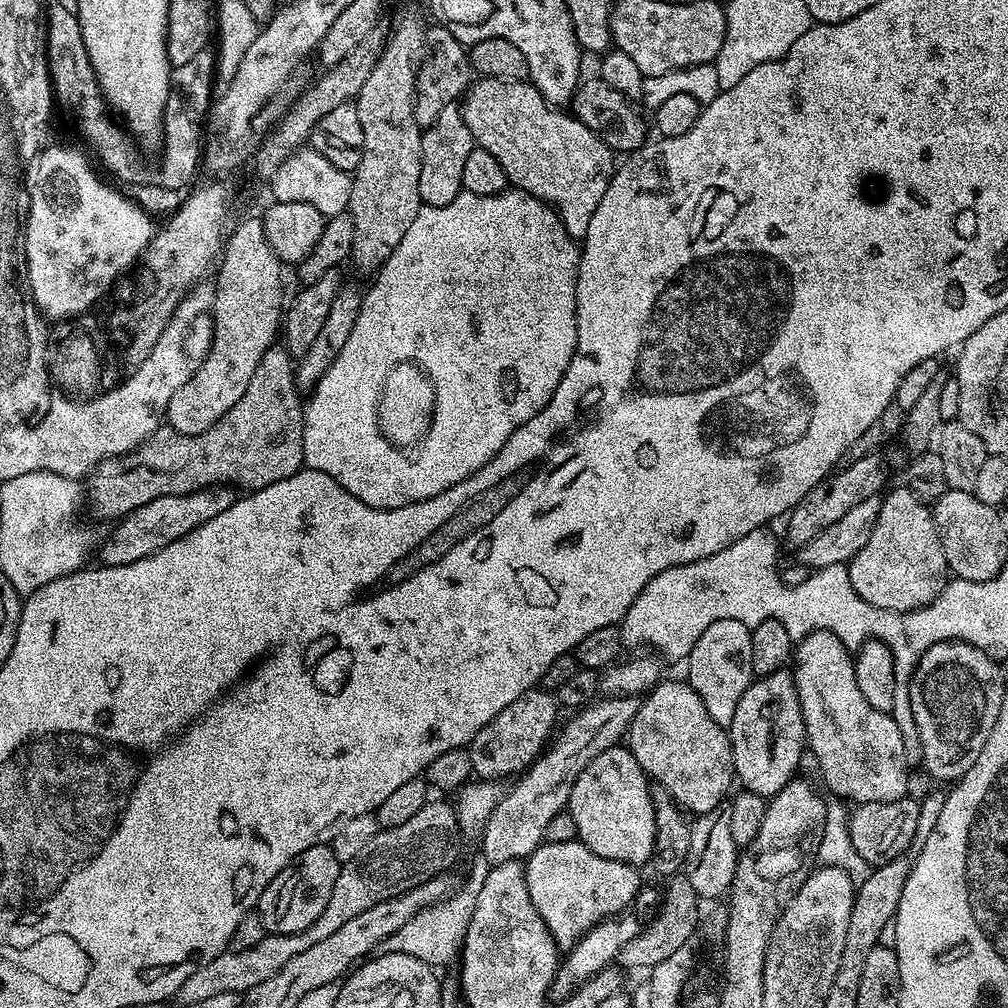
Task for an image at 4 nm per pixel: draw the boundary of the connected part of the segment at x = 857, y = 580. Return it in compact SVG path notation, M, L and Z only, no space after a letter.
M907 486L890 492L880 501L878 518L870 532L870 542L866 542L866 546L862 546L858 554L854 554L846 567L850 574L850 584L863 600L870 602L870 606L878 606L891 612L913 612L928 607L928 604L941 596L949 582L950 573L931 507L918 499Z

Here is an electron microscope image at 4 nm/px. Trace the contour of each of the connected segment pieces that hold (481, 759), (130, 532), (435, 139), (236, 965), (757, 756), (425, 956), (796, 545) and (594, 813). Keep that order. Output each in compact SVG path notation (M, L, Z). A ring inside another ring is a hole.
M533 690L510 702L510 706L506 706L502 714L482 726L482 730L474 734L471 744L467 745L473 773L481 780L504 782L507 776L516 778L527 772L553 739L557 727L556 712L558 701L548 690Z
M231 486L203 488L201 492L154 498L154 502L146 502L146 506L138 506L138 510L115 521L116 529L100 548L99 563L104 566L126 566L130 562L138 562L138 558L146 558L162 550L162 546L170 546L170 542L190 534L190 530L194 530L202 522L210 522L214 514L230 510L236 499L237 489Z
M459 103L446 106L429 128L422 132L422 175L418 177L420 199L430 206L450 206L462 191L462 169L474 146L470 126L466 126Z
M429 799L422 810L414 814L414 818L402 822L402 826L383 829L370 838L369 844L363 850L358 850L350 862L341 864L338 882L334 882L334 891L330 893L330 902L326 902L326 910L322 910L322 914L318 914L318 918L306 926L306 930L281 936L265 934L262 942L258 942L258 946L250 946L250 950L226 950L218 954L218 958L206 962L206 966L198 966L194 974L184 978L178 985L178 1000L184 1006L190 1006L205 998L214 998L214 994L246 994L258 986L258 982L266 982L266 978L278 974L278 970L282 970L290 958L303 954L317 942L323 942L330 934L334 934L334 930L338 930L338 926L362 914L362 910L370 910L370 906L378 906L378 902L401 896L403 892L414 890L427 880L445 875L449 871L447 868L460 856L462 825L456 817L455 807L444 800L447 799Z
M791 671L771 672L769 676L753 679L738 701L730 739L734 776L747 791L771 798L792 781L806 751L806 737L796 678Z
M483 854L477 855L468 877L460 889L453 891L437 904L431 904L426 910L419 912L402 926L400 933L391 941L393 952L405 952L422 962L433 966L448 964L457 959L460 949L464 947L466 930L470 926L470 918L474 914L474 906L478 902L478 894L482 890L482 882L486 882L490 865ZM456 892L456 893L455 893Z
M873 454L853 459L853 464L849 468L841 467L833 471L831 476L818 482L818 486L814 486L814 490L810 490L806 498L802 498L793 506L786 516L788 540L793 544L793 549L799 550L806 546L806 542L810 542L810 538L818 538L822 530L834 526L834 522L844 517L853 506L858 506L858 502L866 502L866 498L880 496L885 491L884 483L888 480L888 468L884 465L882 457L883 455Z
M626 746L608 748L576 776L566 811L574 818L580 843L594 854L633 866L651 861L656 841L652 790L638 758Z

